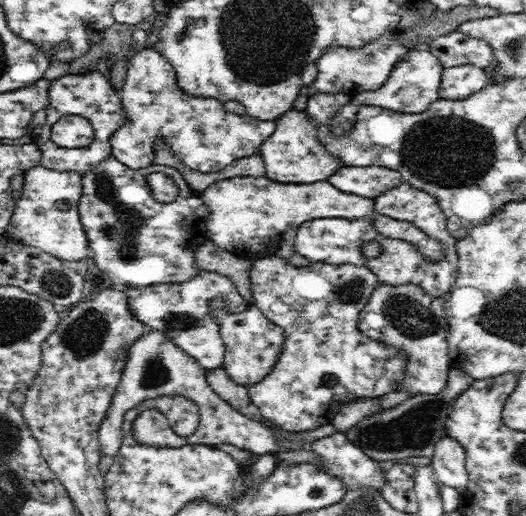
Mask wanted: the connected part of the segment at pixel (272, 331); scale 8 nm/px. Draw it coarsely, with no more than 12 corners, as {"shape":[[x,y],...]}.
{"shape":[[210,302],[222,368],[247,388],[273,372],[286,340],[254,304]]}

